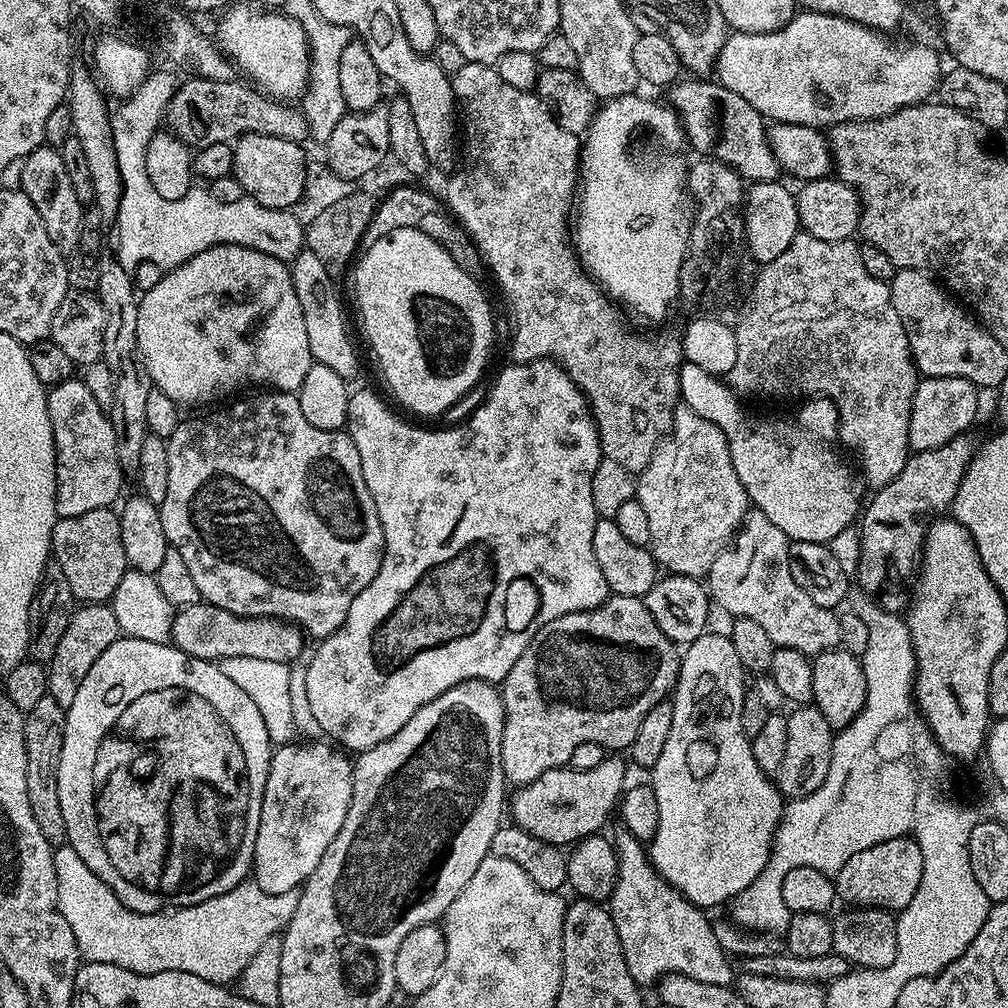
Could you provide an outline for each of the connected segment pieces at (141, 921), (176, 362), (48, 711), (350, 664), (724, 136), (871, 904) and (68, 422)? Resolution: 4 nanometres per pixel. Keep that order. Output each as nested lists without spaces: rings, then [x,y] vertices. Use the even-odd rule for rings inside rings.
[[[71,846],[57,847],[52,857],[58,878],[60,913],[70,922],[70,930],[74,930],[74,942],[81,957],[88,962],[122,966],[138,974],[178,970],[198,974],[206,982],[231,985],[239,981],[242,970],[246,970],[250,958],[262,950],[265,942],[288,927],[300,897],[299,891],[267,892],[249,878],[218,898],[206,898],[206,902],[185,908],[142,914],[129,910]]]
[[[219,244],[210,250],[202,250],[202,254],[194,254],[194,258],[190,258],[185,264],[179,264],[177,268],[165,271],[162,282],[158,282],[158,286],[154,286],[154,290],[143,293],[139,297],[140,305],[138,306],[138,350],[140,351],[140,359],[144,361],[148,377],[153,382],[154,387],[162,390],[162,394],[169,396],[172,401],[178,406],[185,406],[184,404],[208,404],[211,400],[216,400],[219,396],[224,396],[227,392],[232,392],[235,388],[240,388],[243,384],[260,384],[256,386],[263,386],[268,390],[275,390],[278,392],[294,392],[299,393],[302,386],[302,378],[306,378],[306,370],[310,370],[310,366],[314,363],[312,355],[310,354],[310,341],[306,338],[306,321],[302,319],[302,306],[298,306],[298,294],[294,290],[294,282],[292,281],[292,269],[285,261],[274,258],[270,254],[262,254],[262,250],[250,250],[246,246],[238,246],[237,244]]]
[[[46,695],[35,703],[34,708],[24,713],[24,741],[26,742],[26,798],[30,798],[30,810],[34,814],[34,822],[38,822],[38,830],[42,830],[42,838],[53,846],[60,846],[68,839],[66,834],[66,818],[62,818],[62,802],[58,802],[58,762],[62,758],[62,742],[66,730],[66,709],[58,706],[54,698]]]
[[[531,360],[528,364],[509,363],[509,368],[500,372],[492,384],[488,397],[472,412],[472,417],[457,428],[415,428],[399,420],[368,388],[360,388],[348,398],[348,437],[358,446],[358,458],[362,458],[362,478],[366,478],[366,490],[374,498],[378,518],[382,522],[384,535],[384,557],[374,582],[350,602],[346,622],[334,634],[323,637],[304,672],[304,700],[312,720],[341,749],[359,754],[386,742],[414,718],[414,714],[426,702],[434,702],[438,694],[446,694],[454,686],[467,680],[503,682],[506,674],[522,658],[526,646],[542,626],[562,618],[562,614],[589,612],[597,608],[610,593],[606,578],[594,558],[594,526],[598,519],[594,510],[594,498],[590,498],[590,482],[598,462],[602,459],[600,439],[592,410],[582,389],[566,374],[566,370],[555,360]]]
[[[681,78],[667,89],[666,95],[668,95],[667,103],[674,109],[680,125],[684,127],[684,134],[691,151],[693,148],[694,151],[700,152],[696,154],[701,157],[722,161],[726,166],[733,168],[745,182],[781,179],[780,167],[770,150],[766,121],[758,114],[758,110],[754,110],[754,106],[750,106],[750,102],[746,102],[746,98],[734,94],[734,90],[726,90],[726,86],[708,78]]]
[[[899,836],[878,846],[858,850],[858,854],[849,856],[848,861],[842,866],[842,870],[835,873],[834,876],[836,895],[841,901],[845,900],[845,905],[853,908],[886,908],[893,914],[904,911],[904,907],[910,902],[910,898],[914,898],[921,882],[922,850],[918,846],[918,842],[913,840],[911,836]]]
[[[80,378],[53,384],[47,389],[47,394],[50,426],[56,447],[57,517],[77,516],[78,514],[87,514],[89,510],[112,508],[115,500],[121,499],[120,487],[126,483],[126,477],[118,462],[118,446],[114,446],[114,426],[109,413],[102,406],[98,406],[94,394],[90,394],[90,390]]]

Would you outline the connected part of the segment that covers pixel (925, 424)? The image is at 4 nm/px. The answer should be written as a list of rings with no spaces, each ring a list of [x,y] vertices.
[[[925,376],[917,383],[914,402],[910,410],[908,447],[912,452],[934,450],[956,436],[965,435],[976,420],[980,396],[976,385],[962,377]]]

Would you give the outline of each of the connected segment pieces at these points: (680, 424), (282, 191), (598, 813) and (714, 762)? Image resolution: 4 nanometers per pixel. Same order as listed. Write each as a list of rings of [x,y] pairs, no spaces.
[[[683,406],[677,407],[672,419],[672,431],[654,450],[646,470],[638,473],[634,498],[642,506],[650,525],[652,557],[661,569],[678,576],[707,577],[710,566],[729,547],[750,511],[746,490],[742,482],[738,482],[734,462],[730,462],[726,434],[722,434],[714,422]]]
[[[244,134],[235,141],[232,153],[232,175],[242,182],[247,199],[257,200],[267,208],[295,209],[302,198],[302,186],[306,186],[306,170],[309,161],[304,160],[303,147],[286,138],[274,138],[262,134]]]
[[[605,758],[598,766],[590,766],[590,770],[578,770],[571,766],[546,770],[534,782],[521,784],[510,796],[510,820],[522,830],[534,834],[534,838],[542,838],[542,842],[550,842],[561,846],[572,846],[588,836],[595,836],[608,820],[608,815],[617,811],[621,795],[626,787],[624,781],[624,764],[620,760]]]
[[[709,630],[701,634],[692,644],[683,649],[680,657],[680,676],[676,679],[674,695],[671,697],[672,709],[674,710],[674,722],[670,722],[670,735],[666,738],[666,746],[662,746],[662,754],[658,762],[650,770],[650,783],[658,798],[658,834],[647,845],[648,859],[656,867],[656,872],[672,888],[677,888],[692,904],[699,908],[711,910],[719,904],[727,905],[733,897],[737,896],[766,866],[768,856],[772,852],[772,839],[776,836],[776,828],[780,825],[780,819],[784,817],[786,807],[785,797],[781,796],[779,788],[770,779],[769,773],[763,772],[754,762],[752,753],[752,741],[744,732],[742,726],[742,702],[746,685],[744,685],[746,673],[742,662],[738,662],[738,653],[734,650],[734,642],[731,635],[715,630]]]

